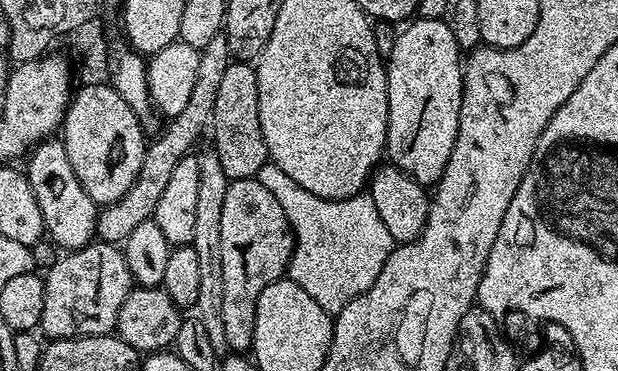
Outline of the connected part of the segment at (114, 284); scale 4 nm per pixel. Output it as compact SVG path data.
M93 243L84 249L73 249L65 252L43 274L46 287L46 303L42 305L42 319L38 329L45 338L53 341L71 337L103 337L111 334L116 327L118 311L126 303L128 294L134 288L132 272L126 263L123 252L112 243Z

